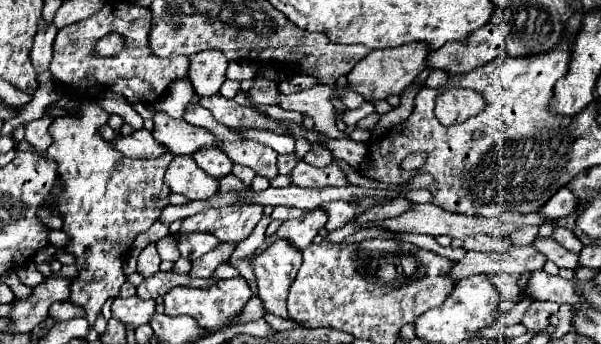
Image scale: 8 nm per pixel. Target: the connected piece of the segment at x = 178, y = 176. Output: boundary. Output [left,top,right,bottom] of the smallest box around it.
[164,157,218,199]

